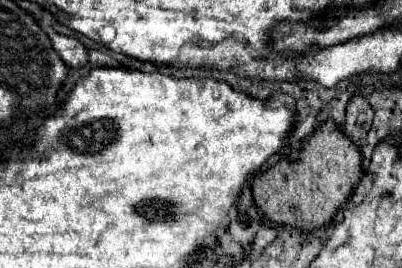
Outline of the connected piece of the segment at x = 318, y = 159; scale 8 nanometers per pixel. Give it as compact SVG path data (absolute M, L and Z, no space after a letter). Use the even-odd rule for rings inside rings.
M330 119L314 129L312 137L302 141L302 149L296 157L296 161L288 161L288 155L284 155L270 169L258 173L252 181L252 195L256 207L270 221L314 231L330 223L340 205L350 199L354 187L362 179L362 155L358 145L352 143Z

